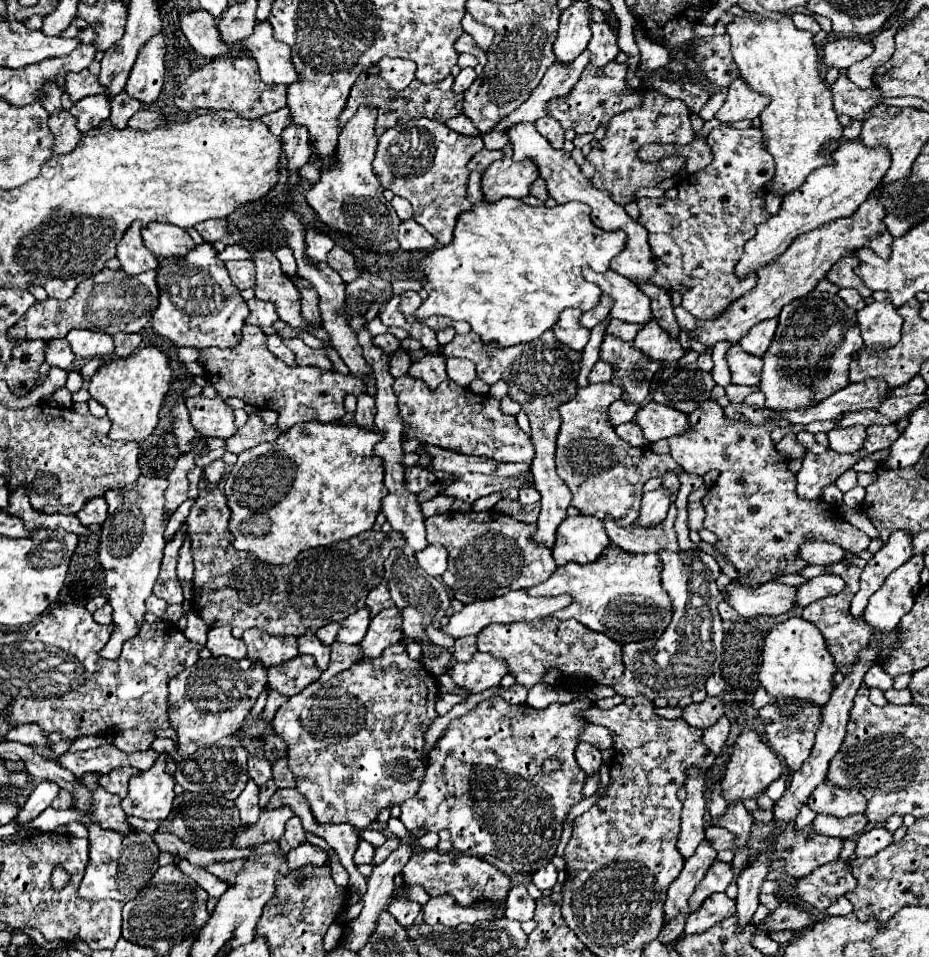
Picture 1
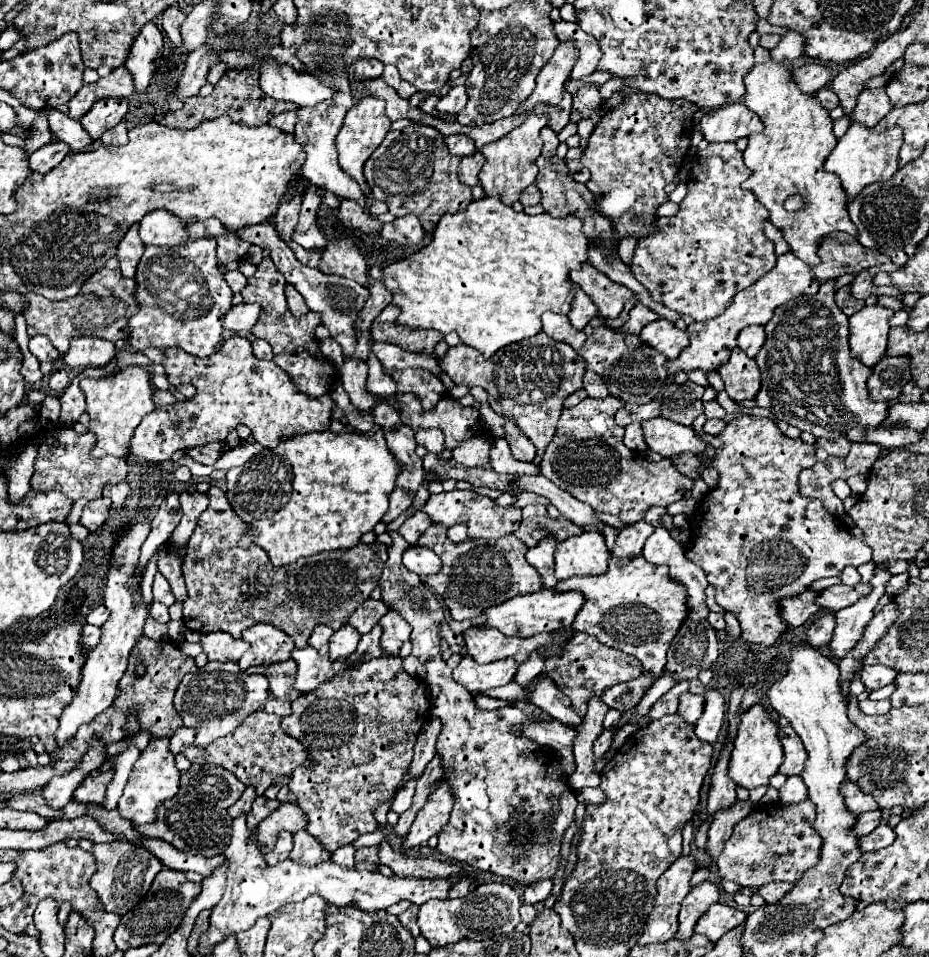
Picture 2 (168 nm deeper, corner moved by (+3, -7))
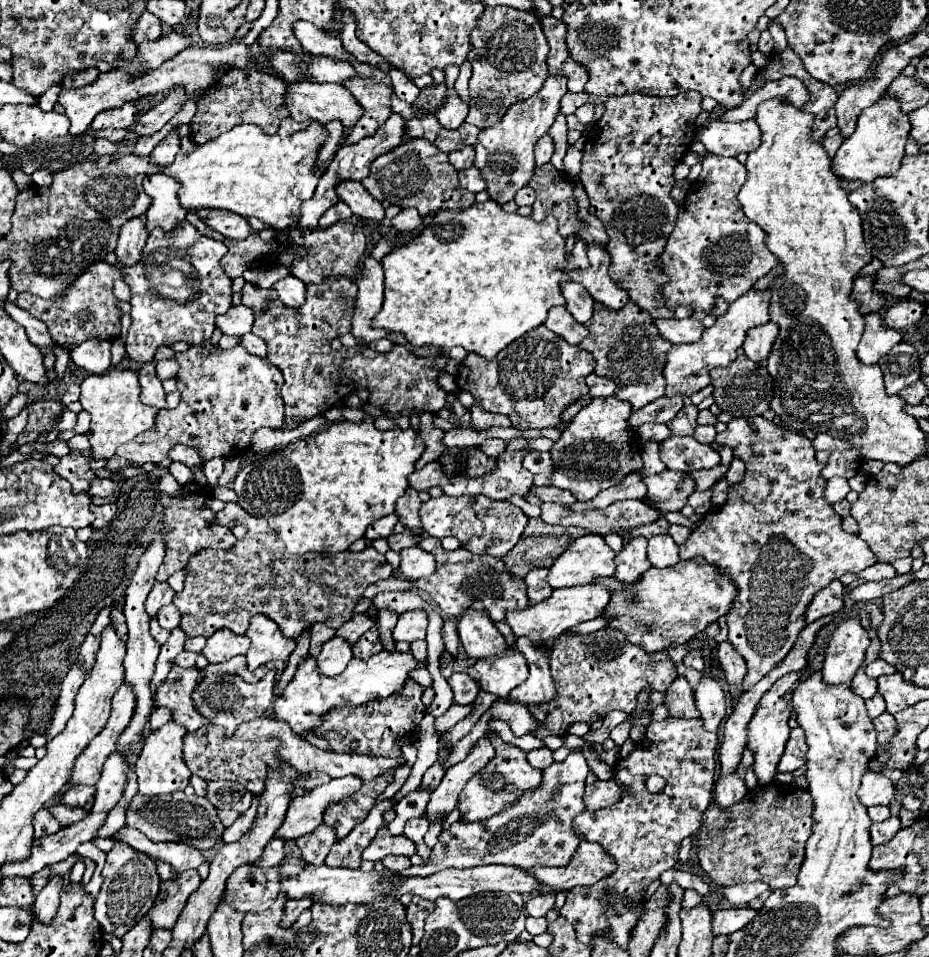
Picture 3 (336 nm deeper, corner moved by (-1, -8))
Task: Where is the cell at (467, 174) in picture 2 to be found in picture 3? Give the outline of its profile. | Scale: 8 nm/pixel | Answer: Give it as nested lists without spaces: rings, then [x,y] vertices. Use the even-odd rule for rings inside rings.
[[[469,167],[465,171],[459,171],[459,183],[461,183],[461,187],[469,189],[471,193],[485,191],[485,181],[483,181],[483,177],[481,177],[477,167]]]

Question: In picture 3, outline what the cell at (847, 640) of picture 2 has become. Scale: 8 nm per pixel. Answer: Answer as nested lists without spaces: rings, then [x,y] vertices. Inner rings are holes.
[[[859,615],[841,619],[825,651],[821,669],[823,681],[851,685],[853,675],[863,665],[865,649],[869,647],[869,643],[869,633],[863,629]]]

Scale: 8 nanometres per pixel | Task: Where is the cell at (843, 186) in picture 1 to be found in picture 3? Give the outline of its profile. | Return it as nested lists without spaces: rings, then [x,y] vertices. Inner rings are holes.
[[[881,97],[877,103],[873,103],[859,115],[855,133],[849,135],[849,139],[845,139],[843,145],[837,149],[832,159],[833,172],[841,179],[861,181],[861,183],[871,183],[877,177],[895,175],[905,155],[903,147],[907,143],[909,131],[911,131],[909,117],[899,111],[897,99]]]

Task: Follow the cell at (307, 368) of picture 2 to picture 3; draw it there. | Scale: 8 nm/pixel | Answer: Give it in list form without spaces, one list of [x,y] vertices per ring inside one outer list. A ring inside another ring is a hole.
[[[333,277],[321,285],[309,285],[309,301],[299,309],[287,309],[279,299],[277,291],[261,289],[247,281],[241,291],[243,305],[255,311],[253,333],[267,341],[267,359],[281,369],[285,385],[281,389],[285,401],[287,429],[295,423],[307,421],[327,409],[343,403],[353,391],[367,387],[371,391],[371,403],[385,411],[407,411],[421,409],[437,413],[445,407],[447,393],[437,385],[437,375],[447,363],[447,355],[437,359],[415,357],[405,347],[395,345],[389,353],[373,353],[369,347],[343,347],[339,351],[331,349],[331,339],[351,331],[353,305],[345,303],[343,297],[357,295],[357,283]]]

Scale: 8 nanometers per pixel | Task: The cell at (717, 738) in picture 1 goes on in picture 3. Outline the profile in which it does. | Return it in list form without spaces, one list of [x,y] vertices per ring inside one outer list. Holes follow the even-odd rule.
[[[703,677],[701,685],[695,689],[695,705],[701,713],[705,731],[717,733],[727,711],[725,711],[725,693],[715,679]]]

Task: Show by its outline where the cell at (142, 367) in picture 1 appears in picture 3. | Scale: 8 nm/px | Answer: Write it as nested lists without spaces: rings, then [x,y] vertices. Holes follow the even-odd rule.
[[[111,369],[103,375],[89,375],[81,383],[81,405],[91,413],[91,449],[93,459],[111,459],[119,445],[131,441],[155,423],[157,407],[139,401],[139,377],[135,371]]]

